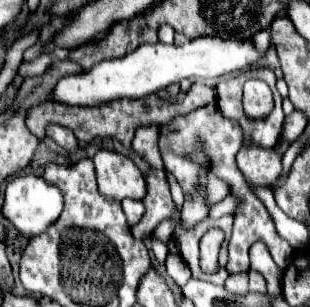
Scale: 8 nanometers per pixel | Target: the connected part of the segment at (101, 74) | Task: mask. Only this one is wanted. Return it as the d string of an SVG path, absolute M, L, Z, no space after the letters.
M200 36L188 40L184 46L174 46L164 42L142 44L122 58L102 60L90 70L62 76L54 86L54 90L50 92L50 96L56 102L68 106L96 106L122 98L144 98L184 78L218 78L228 72L248 68L256 64L260 56L262 54L254 50L250 40L238 40L238 38Z

